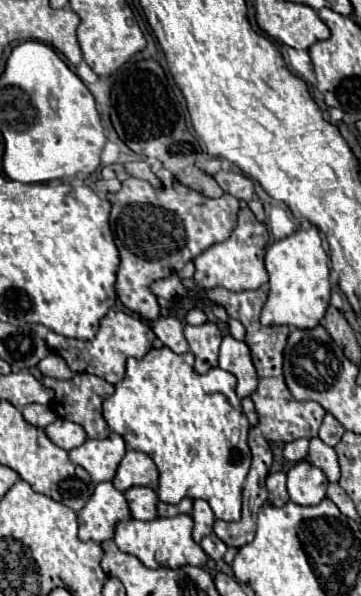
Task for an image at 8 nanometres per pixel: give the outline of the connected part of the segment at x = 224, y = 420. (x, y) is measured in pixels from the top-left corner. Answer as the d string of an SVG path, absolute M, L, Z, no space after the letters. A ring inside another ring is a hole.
M164 346L160 350L152 348L142 360L128 358L124 380L116 384L116 392L104 402L104 420L108 422L112 432L124 438L126 448L146 452L154 460L160 472L158 498L162 502L178 504L184 496L202 498L210 504L218 520L240 520L240 494L252 464L252 454L246 444L250 426L234 388L236 378L218 366L208 374L194 372L194 356L190 352L174 354Z

